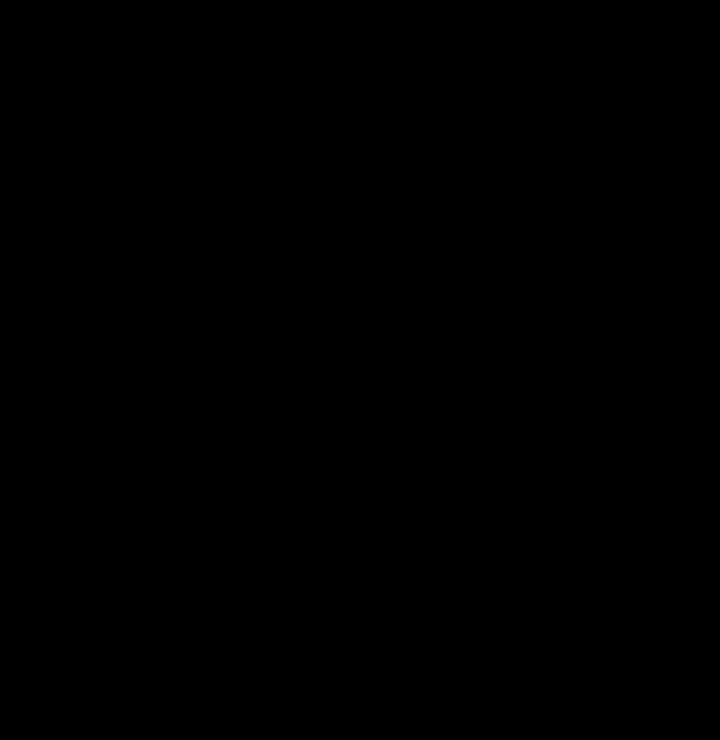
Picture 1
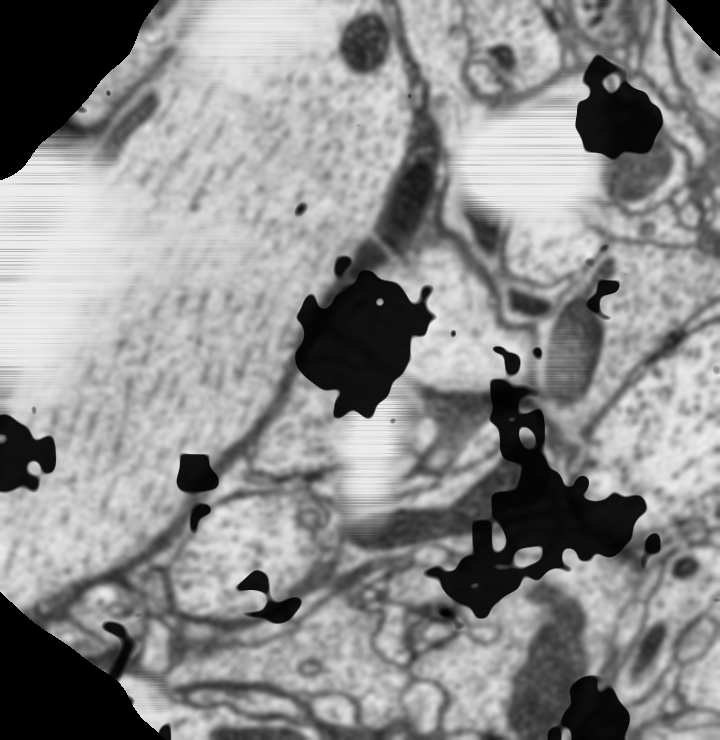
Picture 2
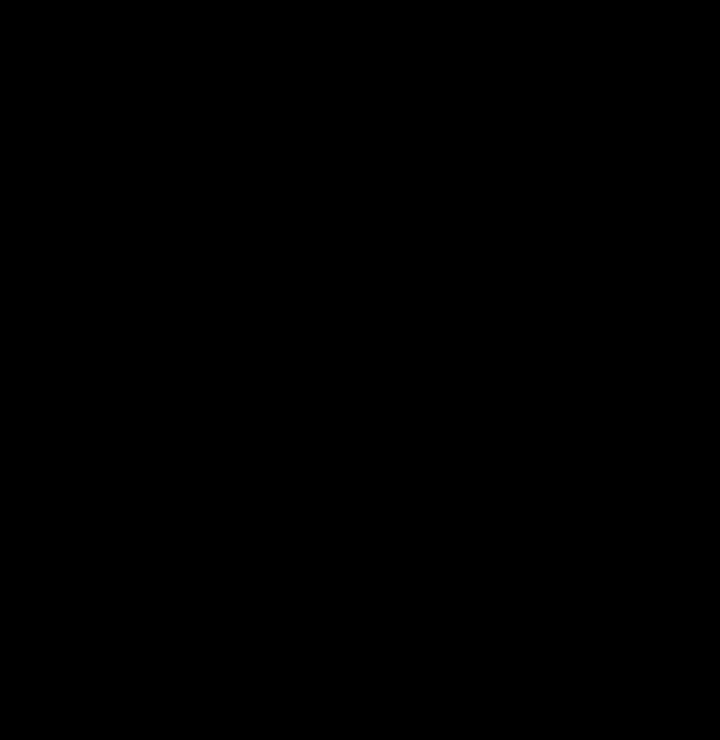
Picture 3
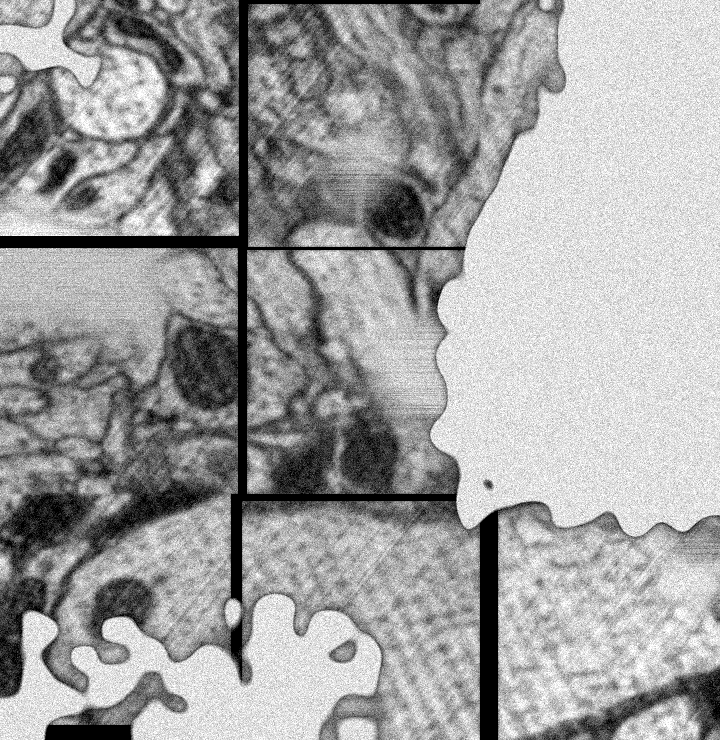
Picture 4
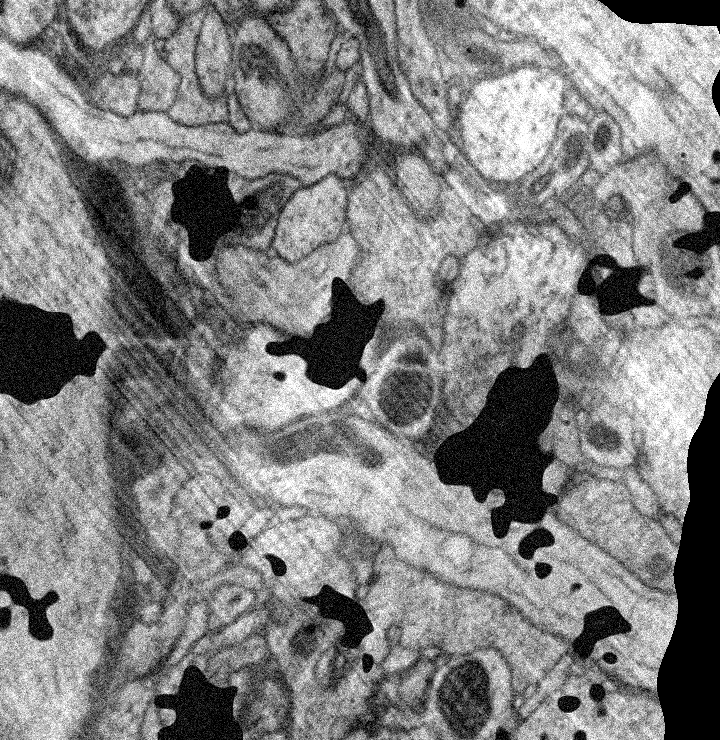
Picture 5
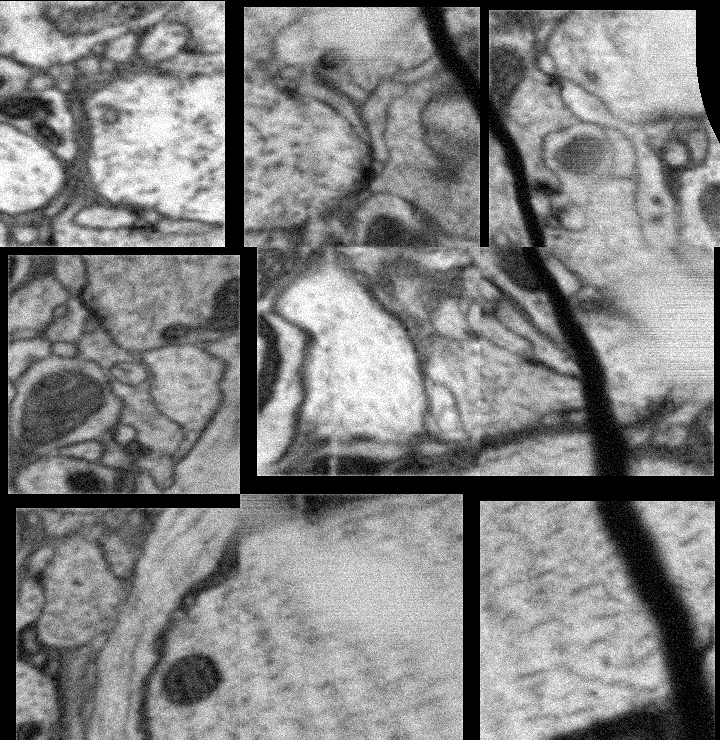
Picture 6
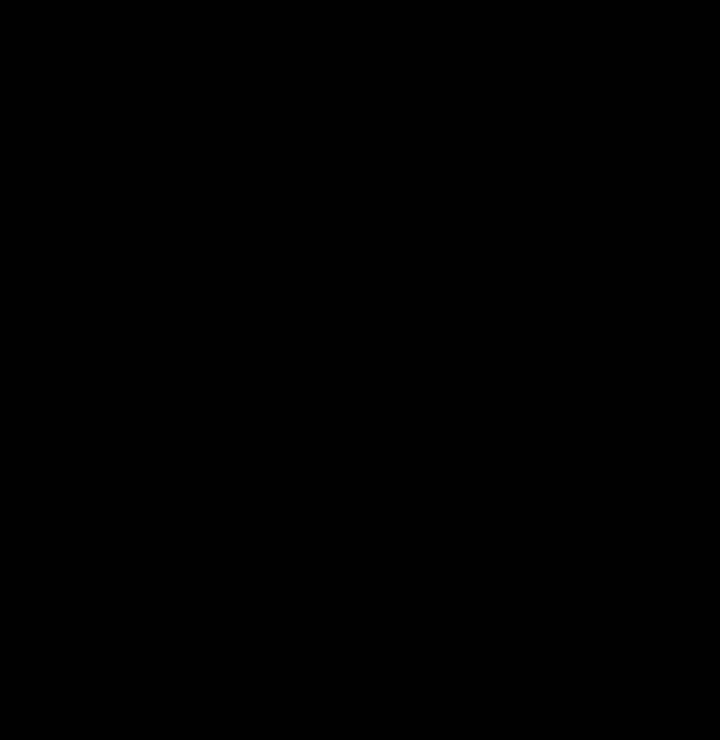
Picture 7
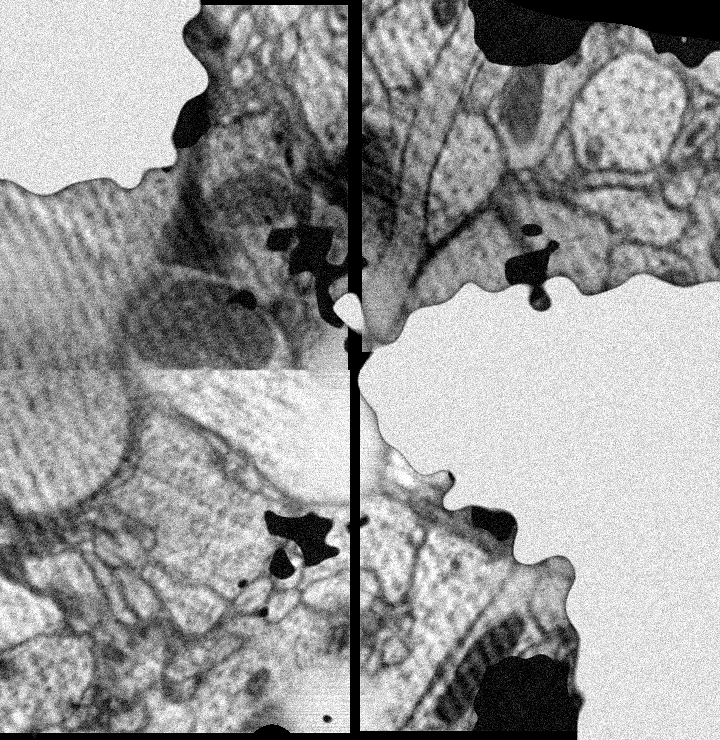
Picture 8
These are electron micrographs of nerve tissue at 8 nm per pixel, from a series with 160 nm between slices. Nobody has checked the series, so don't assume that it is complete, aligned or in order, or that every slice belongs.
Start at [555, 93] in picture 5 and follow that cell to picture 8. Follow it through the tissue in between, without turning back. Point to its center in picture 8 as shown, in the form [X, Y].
[627, 116]

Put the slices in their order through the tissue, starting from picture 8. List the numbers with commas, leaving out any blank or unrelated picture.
8, 4, 5, 6, 2

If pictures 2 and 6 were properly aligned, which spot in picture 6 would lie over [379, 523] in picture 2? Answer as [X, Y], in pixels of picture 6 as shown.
[504, 269]

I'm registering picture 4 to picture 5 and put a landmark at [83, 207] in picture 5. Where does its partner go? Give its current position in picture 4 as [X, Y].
[189, 505]

